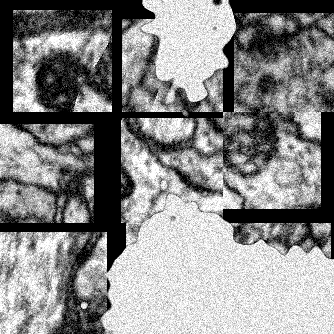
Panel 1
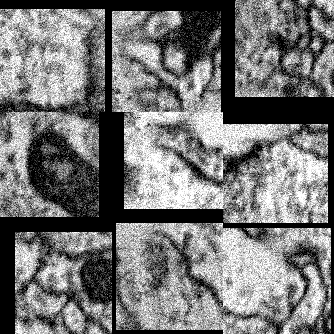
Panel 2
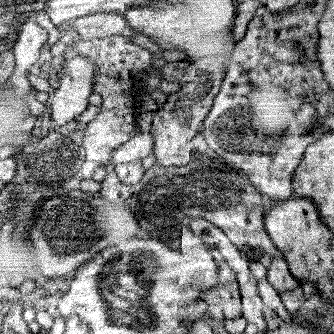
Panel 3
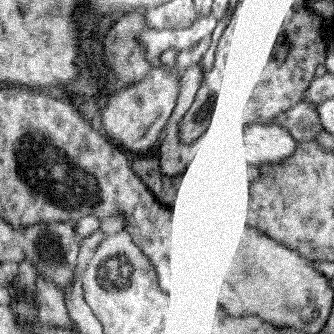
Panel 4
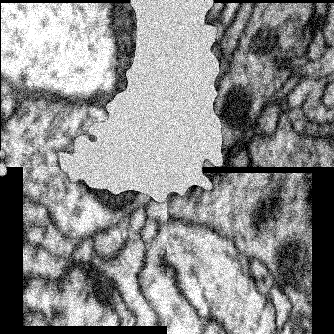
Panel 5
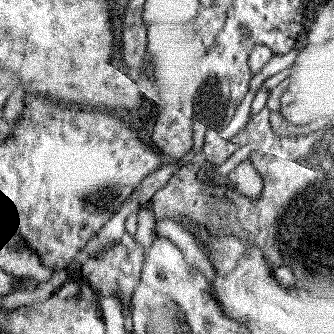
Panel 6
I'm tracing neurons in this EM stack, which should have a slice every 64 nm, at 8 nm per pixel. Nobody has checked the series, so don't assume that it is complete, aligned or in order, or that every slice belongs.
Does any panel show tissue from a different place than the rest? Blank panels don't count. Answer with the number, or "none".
3

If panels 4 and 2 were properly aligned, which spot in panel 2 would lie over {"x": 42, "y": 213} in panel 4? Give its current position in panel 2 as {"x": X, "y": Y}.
{"x": 93, "y": 245}

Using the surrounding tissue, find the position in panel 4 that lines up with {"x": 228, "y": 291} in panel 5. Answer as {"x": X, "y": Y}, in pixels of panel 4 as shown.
{"x": 265, "y": 287}

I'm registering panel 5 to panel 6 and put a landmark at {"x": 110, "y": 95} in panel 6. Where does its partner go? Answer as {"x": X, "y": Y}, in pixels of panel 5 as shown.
{"x": 98, "y": 87}

